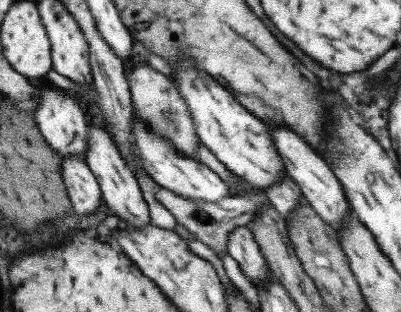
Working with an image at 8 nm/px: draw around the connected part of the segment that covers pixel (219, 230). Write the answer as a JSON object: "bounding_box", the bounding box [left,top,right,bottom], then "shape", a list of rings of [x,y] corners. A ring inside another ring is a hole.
{"bounding_box":[155,186,273,258],"shape":[[[159,186],[158,191],[155,194],[156,200],[164,205],[175,218],[175,220],[191,232],[197,238],[197,240],[203,242],[211,248],[218,258],[224,251],[228,252],[229,246],[229,233],[237,226],[248,226],[253,218],[256,218],[256,214],[260,212],[261,207],[269,207],[273,205],[267,192],[262,190],[257,194],[249,194],[249,196],[241,196],[241,198],[233,198],[231,196],[225,197],[225,199],[219,199],[217,202],[211,201],[195,201],[189,197],[183,197],[167,189],[163,186]]]}

